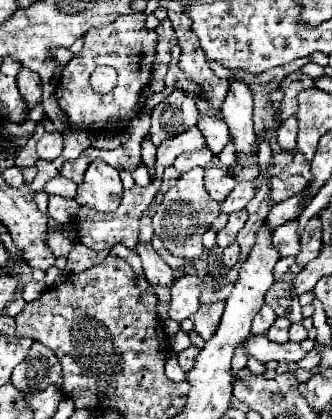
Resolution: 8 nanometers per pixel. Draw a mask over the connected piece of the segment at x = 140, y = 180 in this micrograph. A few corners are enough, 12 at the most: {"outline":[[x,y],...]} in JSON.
{"outline":[[142,161],[131,172],[135,184],[144,187],[150,182],[148,169]]}

